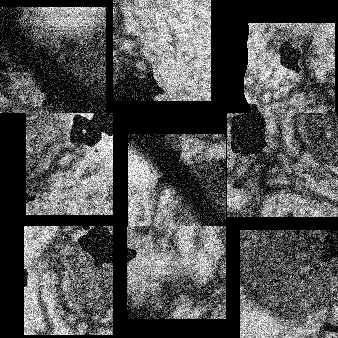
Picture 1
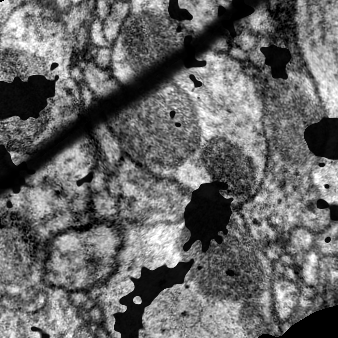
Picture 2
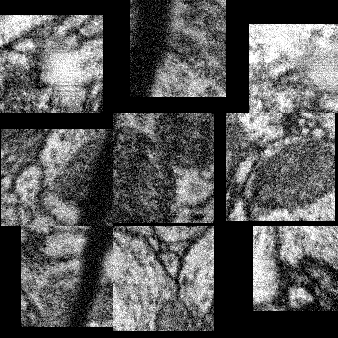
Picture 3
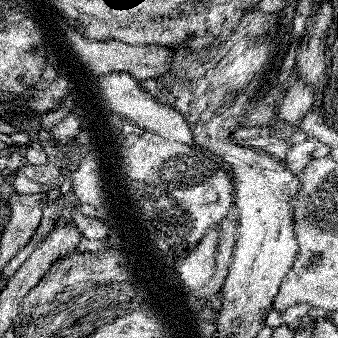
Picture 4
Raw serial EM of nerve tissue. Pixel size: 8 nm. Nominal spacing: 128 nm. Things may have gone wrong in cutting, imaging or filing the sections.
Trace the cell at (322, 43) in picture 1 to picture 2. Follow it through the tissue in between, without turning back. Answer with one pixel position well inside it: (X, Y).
(78, 260)

